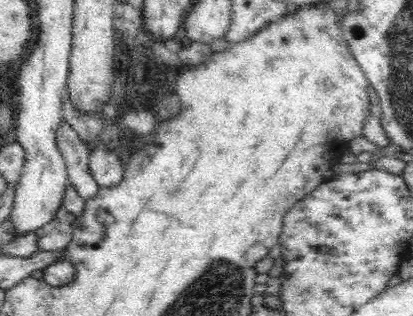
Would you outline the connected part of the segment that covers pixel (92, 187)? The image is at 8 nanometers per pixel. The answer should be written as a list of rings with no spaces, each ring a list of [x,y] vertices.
[[[65,122],[56,140],[57,147],[65,157],[68,181],[71,181],[71,185],[83,200],[91,200],[100,187],[90,170],[90,149],[78,133]]]

